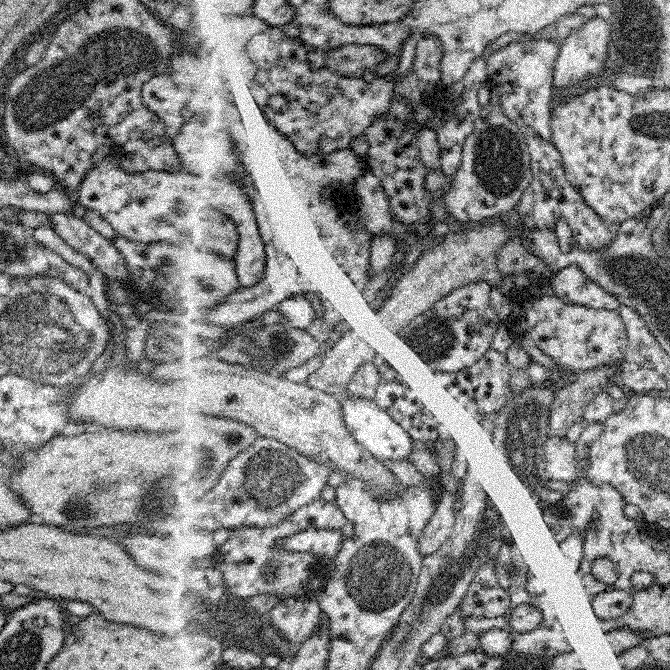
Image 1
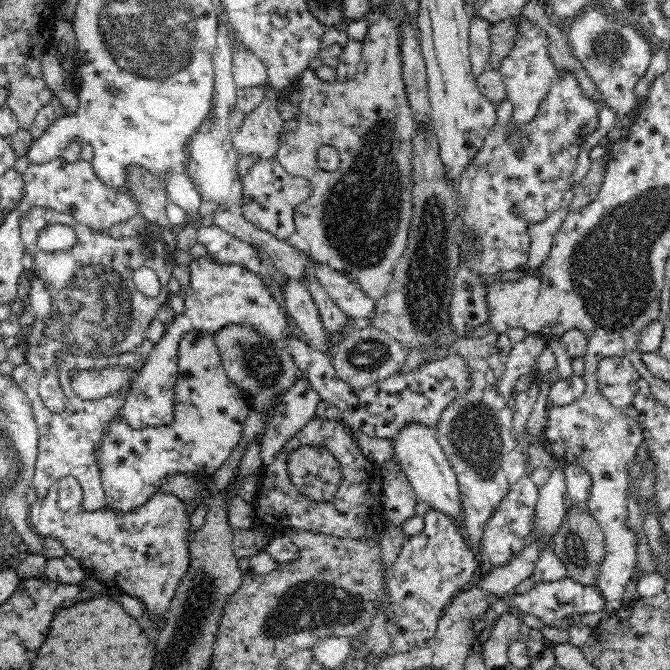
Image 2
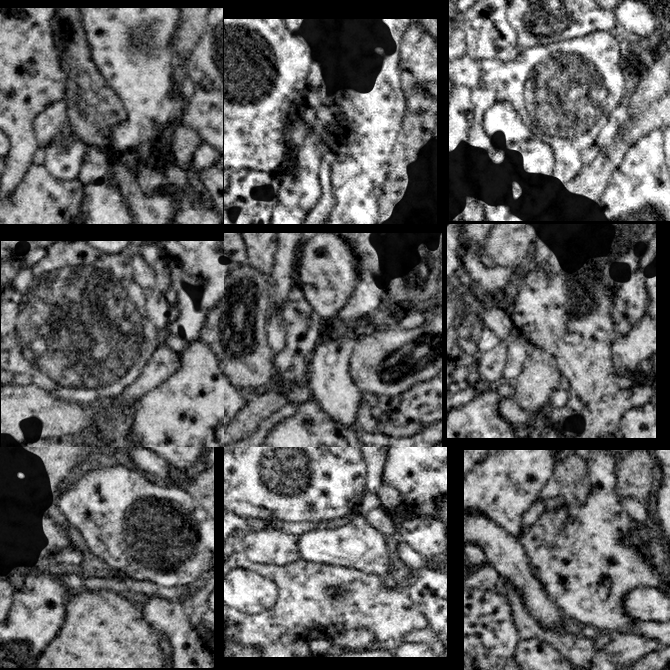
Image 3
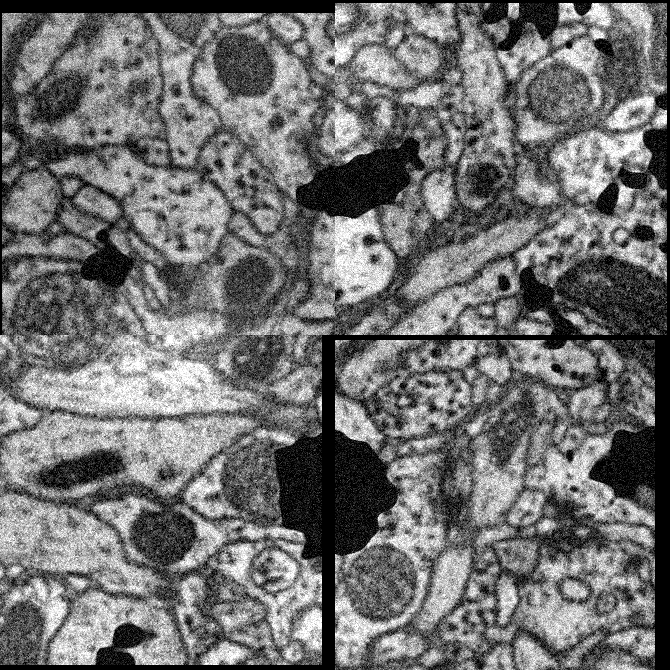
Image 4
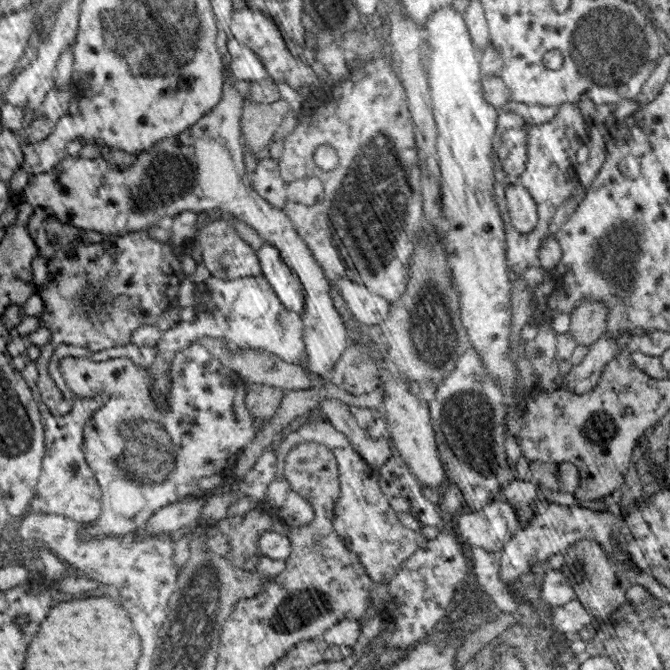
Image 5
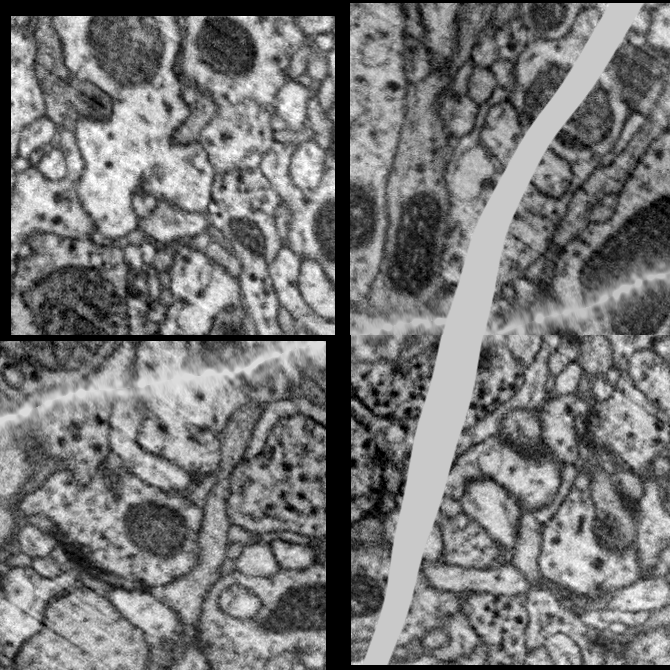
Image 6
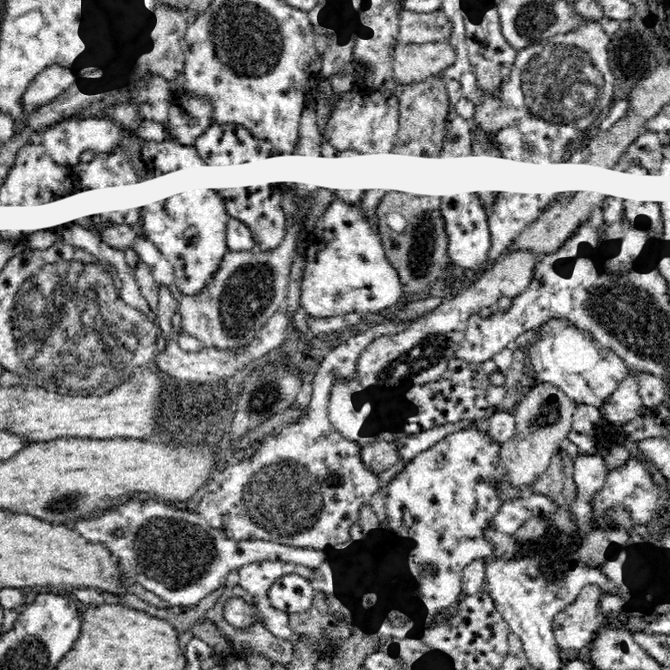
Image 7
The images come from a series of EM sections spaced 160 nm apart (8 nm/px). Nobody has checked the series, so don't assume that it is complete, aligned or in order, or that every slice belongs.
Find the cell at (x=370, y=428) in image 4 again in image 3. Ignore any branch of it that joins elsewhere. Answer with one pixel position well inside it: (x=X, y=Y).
(x=330, y=380)

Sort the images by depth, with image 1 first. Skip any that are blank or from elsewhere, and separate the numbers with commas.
1, 4, 7, 3, 6, 2, 5

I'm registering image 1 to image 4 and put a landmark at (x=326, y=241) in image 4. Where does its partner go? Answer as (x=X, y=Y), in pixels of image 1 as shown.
(x=341, y=212)

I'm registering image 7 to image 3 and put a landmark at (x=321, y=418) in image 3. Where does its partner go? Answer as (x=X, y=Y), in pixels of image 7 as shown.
(x=327, y=420)

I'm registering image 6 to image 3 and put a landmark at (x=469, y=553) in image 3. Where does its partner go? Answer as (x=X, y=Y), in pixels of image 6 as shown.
(x=491, y=546)

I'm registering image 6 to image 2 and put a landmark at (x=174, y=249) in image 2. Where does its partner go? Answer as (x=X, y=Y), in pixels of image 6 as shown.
(x=162, y=264)

